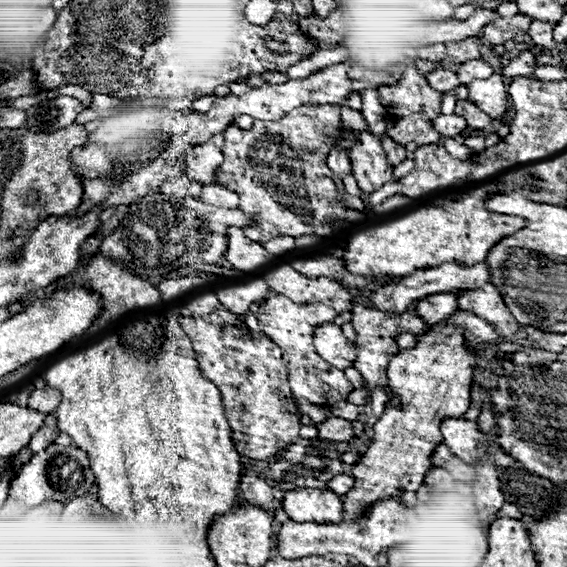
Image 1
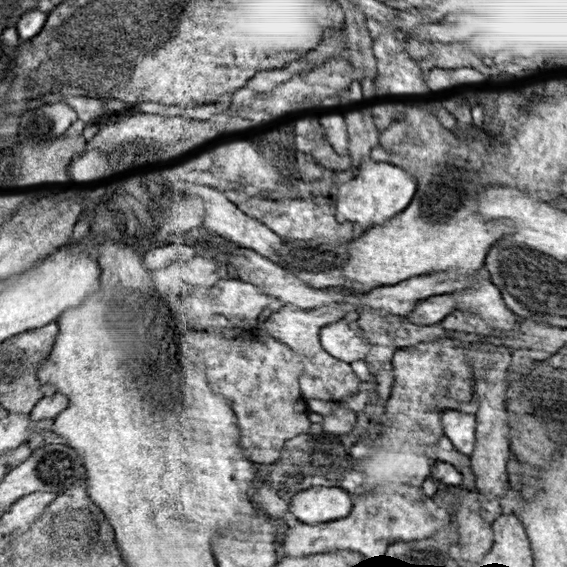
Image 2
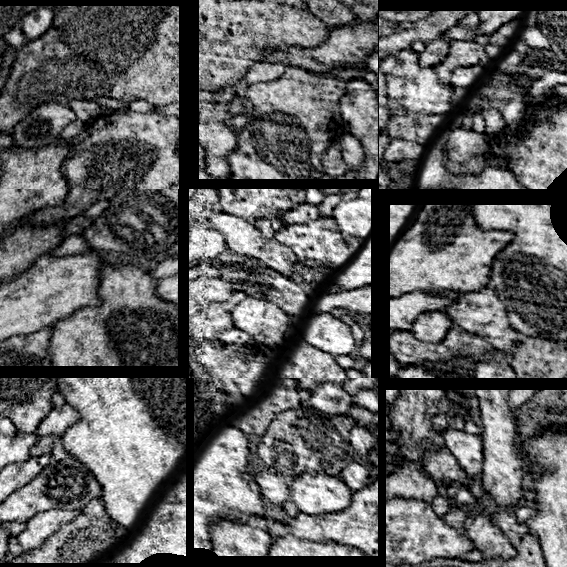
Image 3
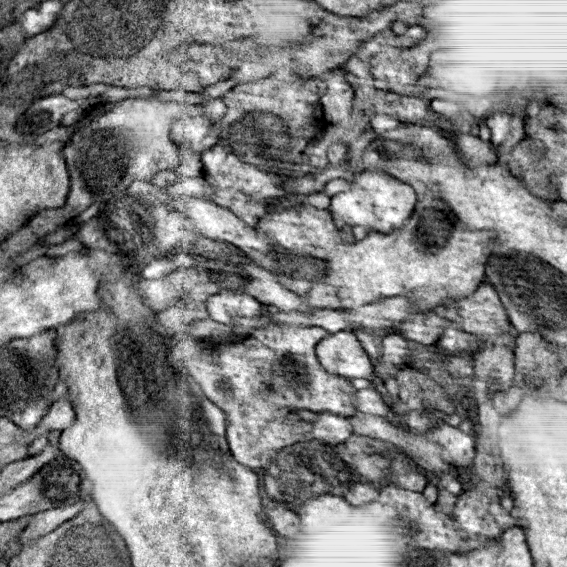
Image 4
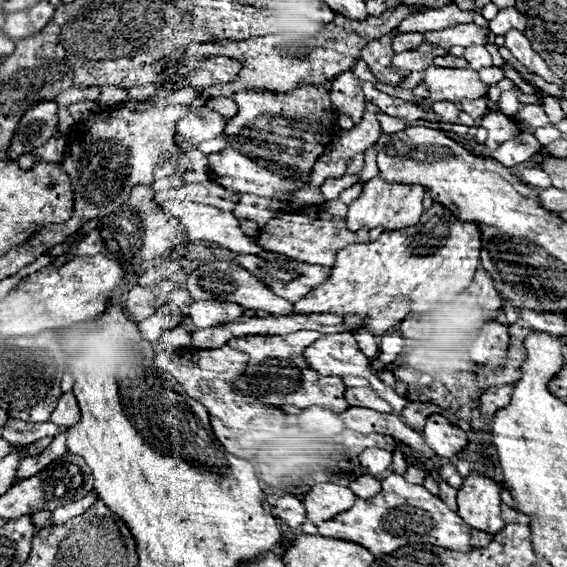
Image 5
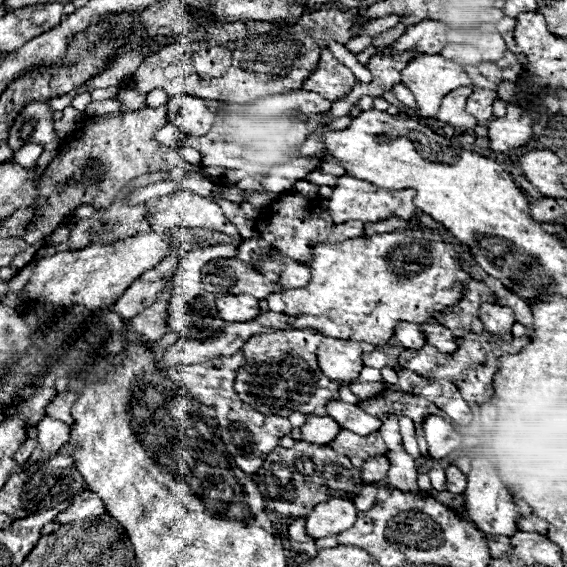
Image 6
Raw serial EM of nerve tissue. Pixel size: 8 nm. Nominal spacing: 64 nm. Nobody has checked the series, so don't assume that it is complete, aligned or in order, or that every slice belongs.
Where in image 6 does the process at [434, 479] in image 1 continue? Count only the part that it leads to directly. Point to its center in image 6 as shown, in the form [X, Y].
[457, 482]

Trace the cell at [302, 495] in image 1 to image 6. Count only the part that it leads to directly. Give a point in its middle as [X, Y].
[333, 517]

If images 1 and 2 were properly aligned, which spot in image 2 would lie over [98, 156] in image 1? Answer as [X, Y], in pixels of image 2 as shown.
[99, 164]

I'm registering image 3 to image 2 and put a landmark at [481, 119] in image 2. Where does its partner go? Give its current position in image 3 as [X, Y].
[484, 125]

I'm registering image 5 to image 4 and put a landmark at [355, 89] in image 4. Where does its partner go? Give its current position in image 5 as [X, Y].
[365, 93]

